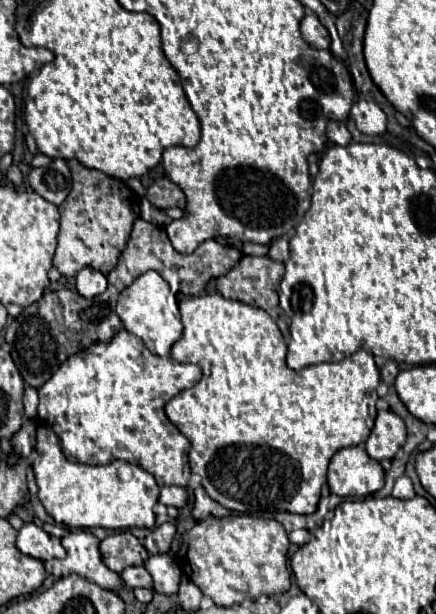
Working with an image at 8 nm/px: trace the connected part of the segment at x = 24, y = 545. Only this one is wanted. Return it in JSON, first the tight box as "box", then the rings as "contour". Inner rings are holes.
{"box":[17,522,66,562],"contour":[[[33,522],[23,524],[23,528],[17,532],[17,548],[23,554],[33,556],[33,558],[43,560],[43,562],[66,556],[66,550],[60,539],[50,536],[43,528],[35,526]]]}

